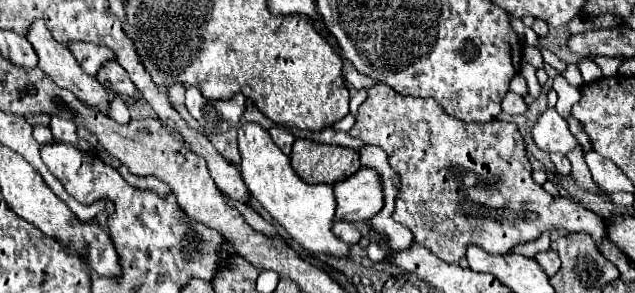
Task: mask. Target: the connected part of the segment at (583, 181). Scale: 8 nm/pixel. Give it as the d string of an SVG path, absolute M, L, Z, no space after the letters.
M577 149L577 151L571 151L567 157L569 157L571 167L573 167L573 169L571 169L571 177L575 179L575 183L577 183L581 189L585 189L585 191L603 195L605 191L601 191L601 187L593 181L593 177L589 177L589 167L585 165L581 151L579 151L579 149Z

